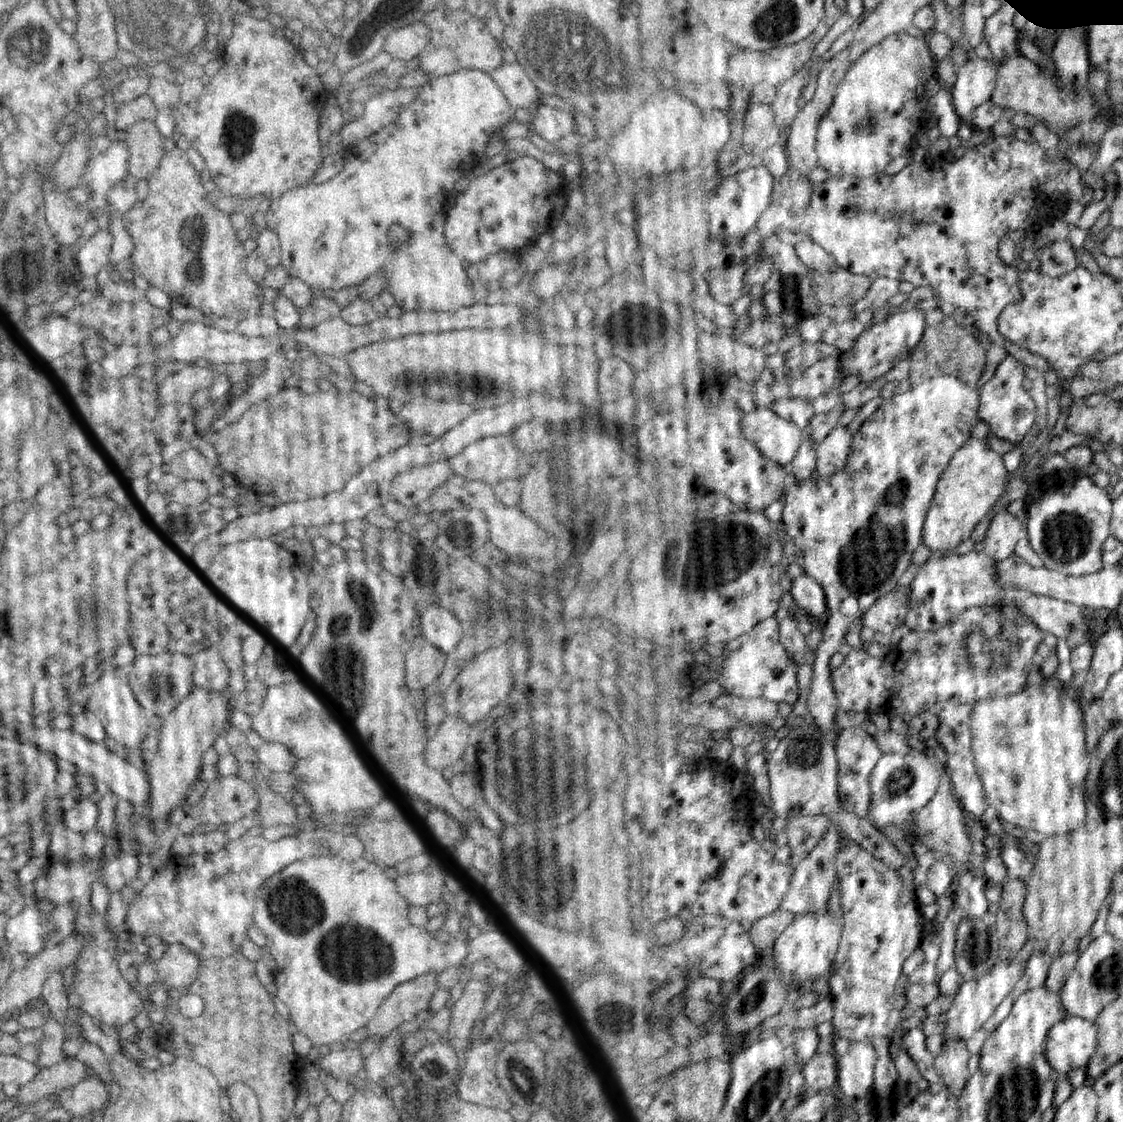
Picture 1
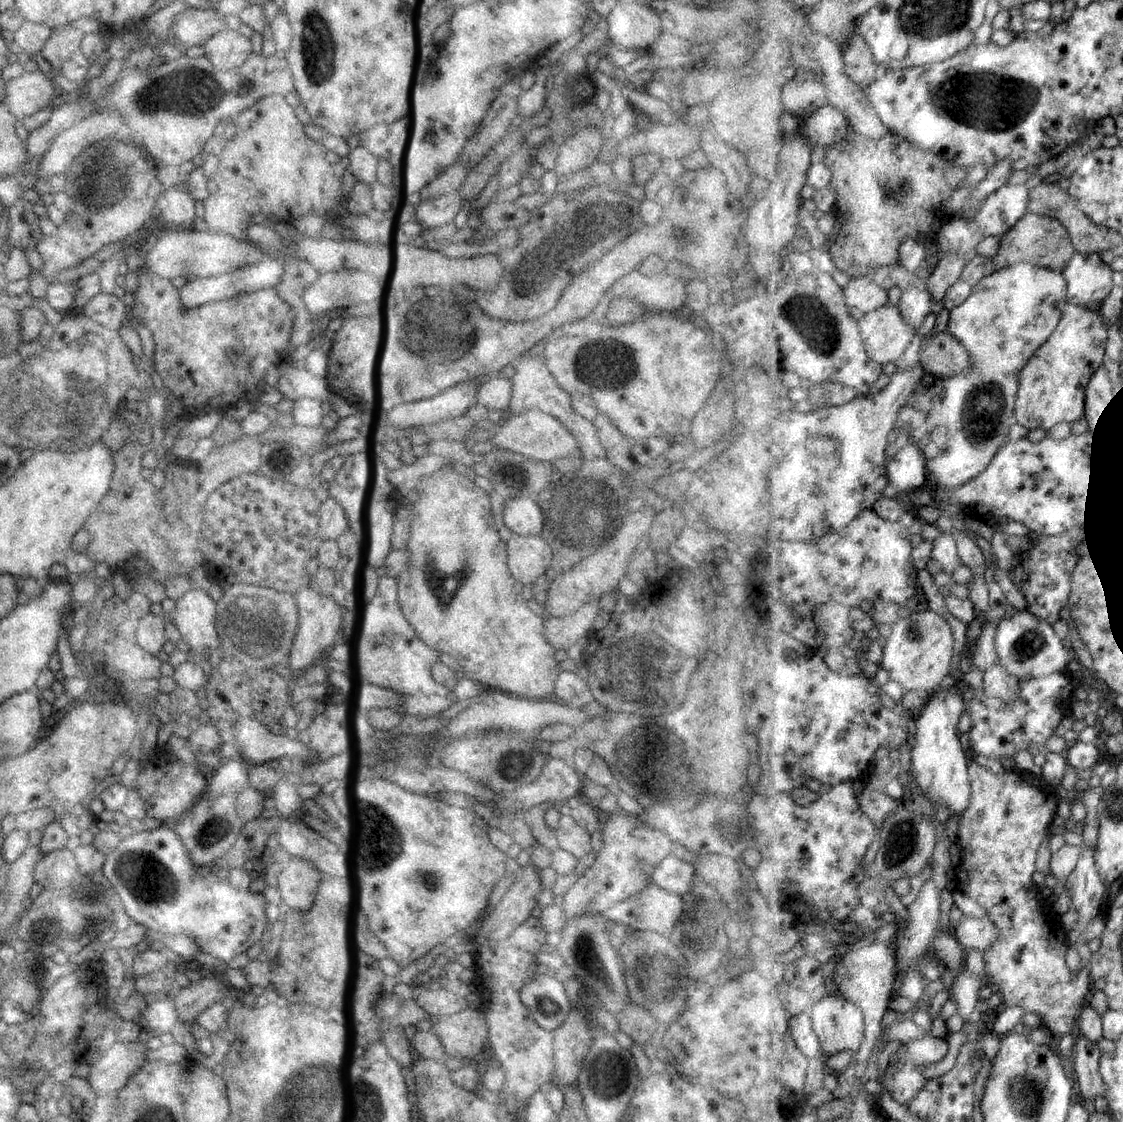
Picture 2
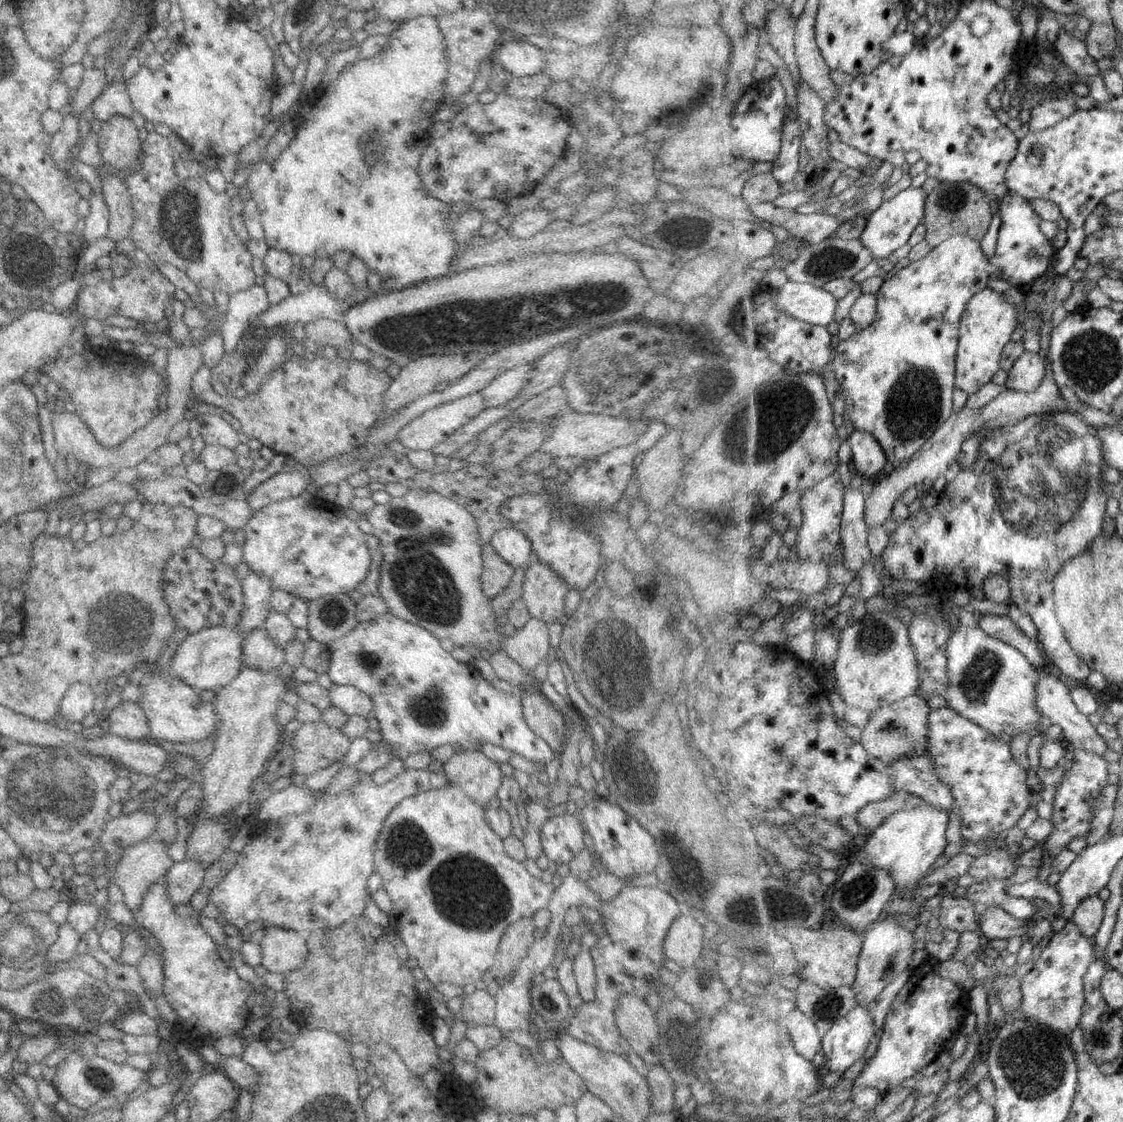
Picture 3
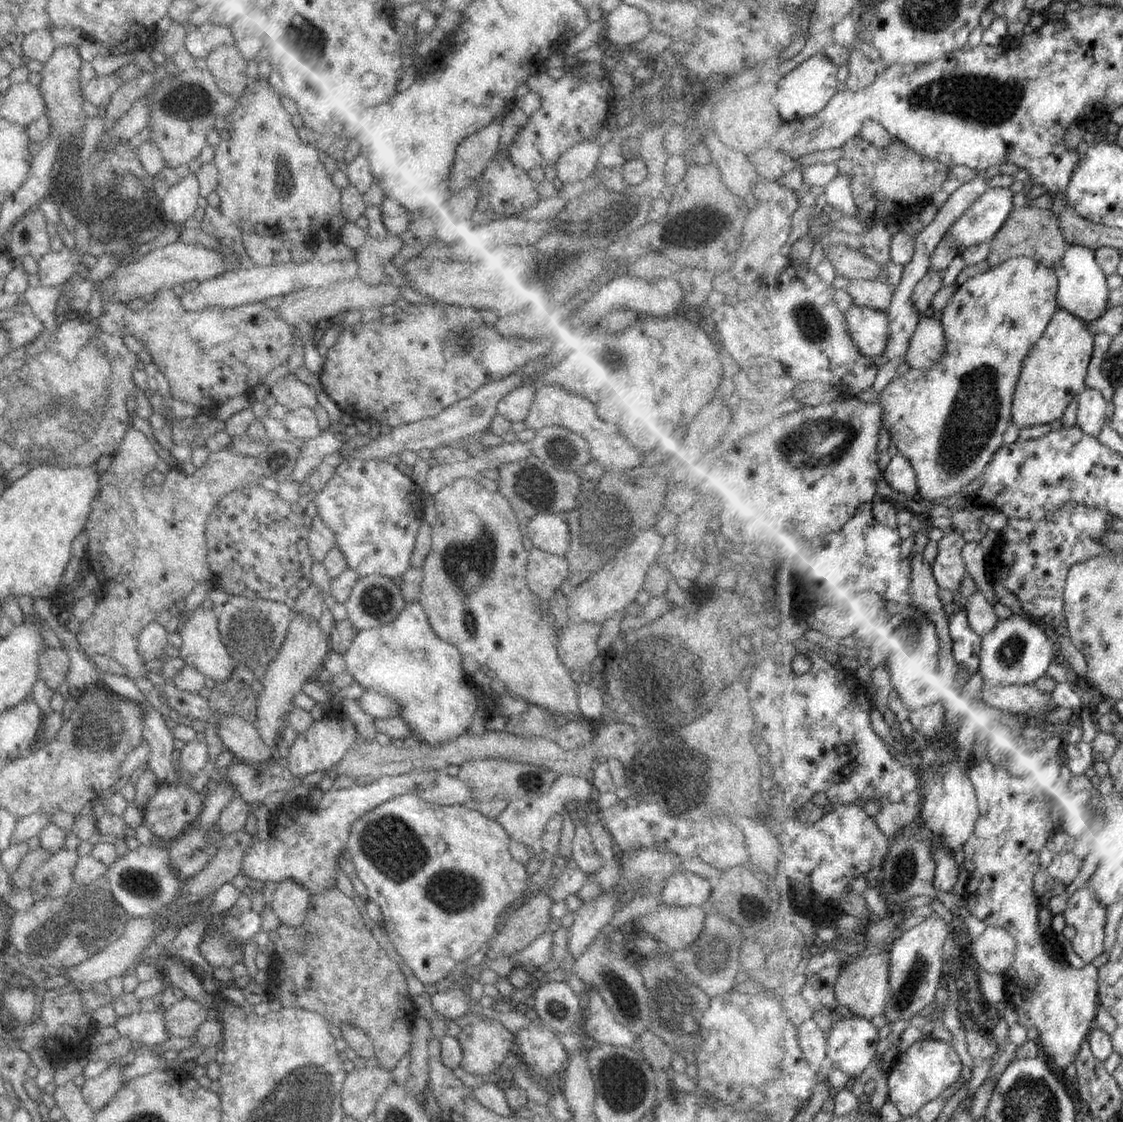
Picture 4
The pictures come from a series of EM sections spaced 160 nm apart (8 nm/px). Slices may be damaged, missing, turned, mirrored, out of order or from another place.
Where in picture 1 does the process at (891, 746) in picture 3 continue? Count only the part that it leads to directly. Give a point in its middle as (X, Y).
(803, 836)

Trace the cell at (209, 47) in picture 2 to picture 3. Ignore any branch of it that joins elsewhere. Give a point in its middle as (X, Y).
(118, 138)

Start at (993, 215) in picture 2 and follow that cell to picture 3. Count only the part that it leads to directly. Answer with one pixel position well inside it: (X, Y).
(890, 228)

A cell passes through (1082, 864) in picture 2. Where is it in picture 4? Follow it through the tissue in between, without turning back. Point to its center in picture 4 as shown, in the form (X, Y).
(1084, 911)

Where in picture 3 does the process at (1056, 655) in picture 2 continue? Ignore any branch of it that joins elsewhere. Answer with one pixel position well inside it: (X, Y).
(996, 688)

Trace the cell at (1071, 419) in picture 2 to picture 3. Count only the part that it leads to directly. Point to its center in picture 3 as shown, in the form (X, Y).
(987, 324)

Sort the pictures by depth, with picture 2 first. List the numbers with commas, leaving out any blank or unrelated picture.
2, 4, 1, 3

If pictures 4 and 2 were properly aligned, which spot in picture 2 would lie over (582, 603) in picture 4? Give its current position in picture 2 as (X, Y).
(564, 596)

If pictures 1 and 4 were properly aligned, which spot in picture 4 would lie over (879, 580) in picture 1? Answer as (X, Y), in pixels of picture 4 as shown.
(967, 469)

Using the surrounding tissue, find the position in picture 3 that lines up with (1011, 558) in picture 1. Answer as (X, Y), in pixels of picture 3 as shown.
(1042, 384)

